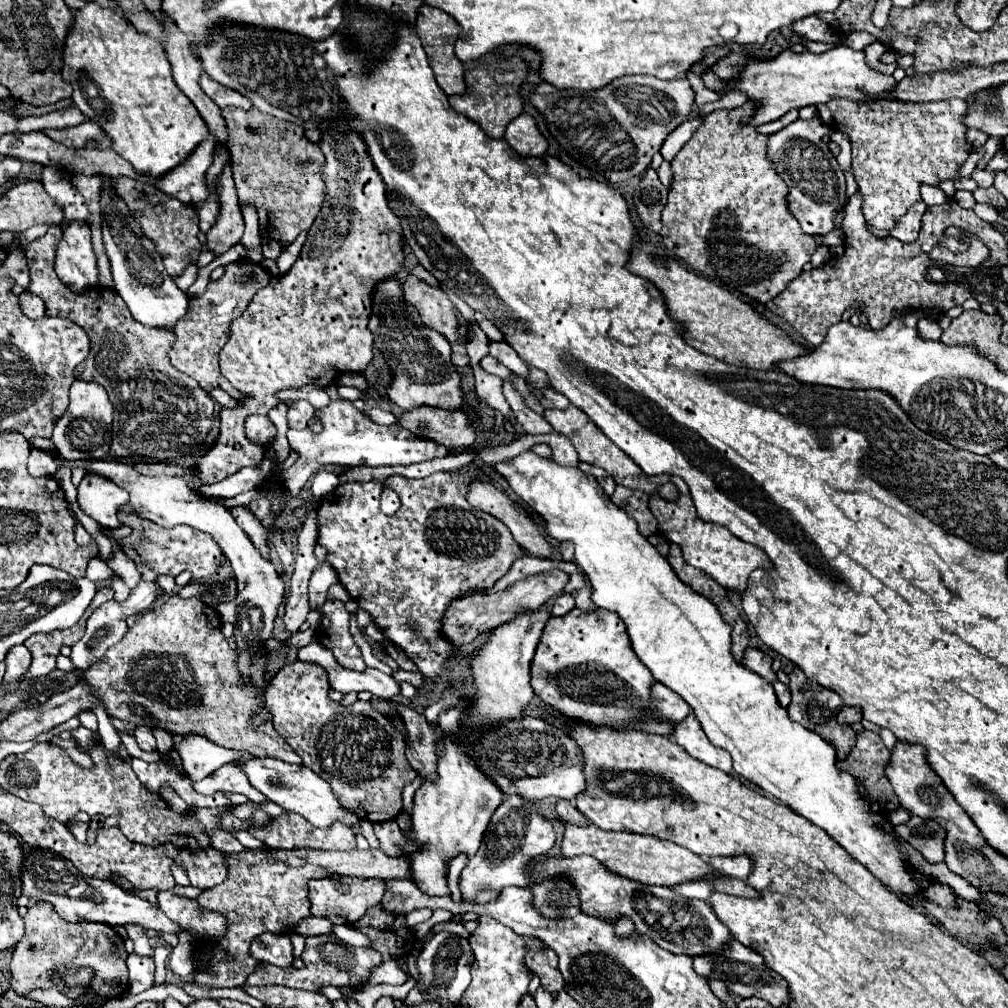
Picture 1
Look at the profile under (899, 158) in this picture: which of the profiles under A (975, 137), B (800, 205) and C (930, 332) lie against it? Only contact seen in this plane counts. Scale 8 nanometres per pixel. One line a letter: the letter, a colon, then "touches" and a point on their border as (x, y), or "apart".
A: touches (965, 140)
B: touches (825, 123)
C: apart

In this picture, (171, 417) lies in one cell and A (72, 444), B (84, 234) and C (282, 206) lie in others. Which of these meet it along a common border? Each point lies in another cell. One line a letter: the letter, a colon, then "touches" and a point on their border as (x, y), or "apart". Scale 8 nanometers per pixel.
A: touches (110, 403)
B: touches (60, 279)
C: apart

